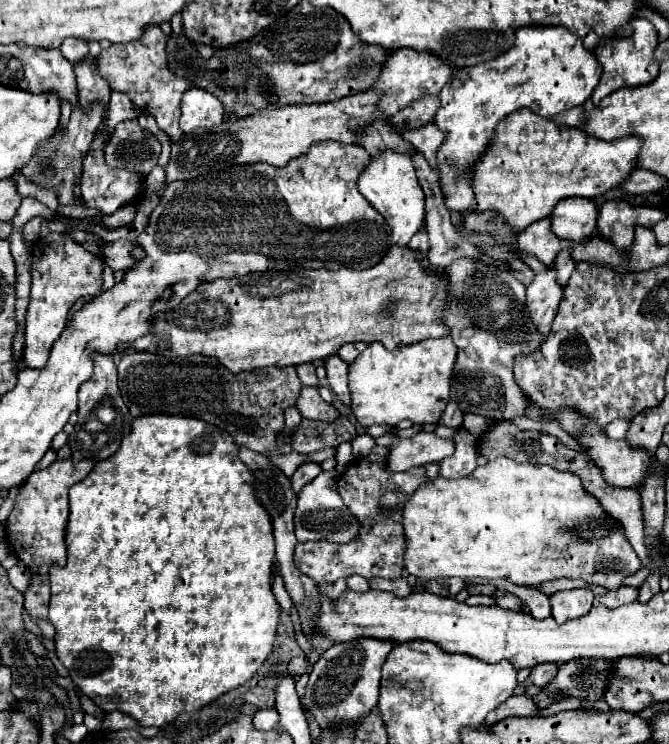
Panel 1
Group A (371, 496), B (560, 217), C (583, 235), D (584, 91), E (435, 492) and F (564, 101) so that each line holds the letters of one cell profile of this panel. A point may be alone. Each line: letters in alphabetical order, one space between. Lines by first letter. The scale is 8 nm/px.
A
B C
D F
E

